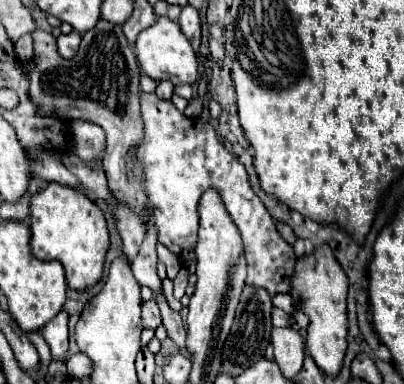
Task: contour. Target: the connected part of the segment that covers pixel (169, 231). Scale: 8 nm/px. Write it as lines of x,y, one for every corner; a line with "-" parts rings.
142,94
140,104
144,118
144,140
136,156
138,164
144,166
146,192
158,228
158,242
174,252
184,266
194,264
194,248
198,240
198,202
206,190
214,188
220,194
228,216
242,234
248,262
246,284
264,288
270,296
290,292
292,270
296,266
294,248
278,234
276,222
250,188
242,162
222,146
214,126
182,116
170,100
162,100
156,94

